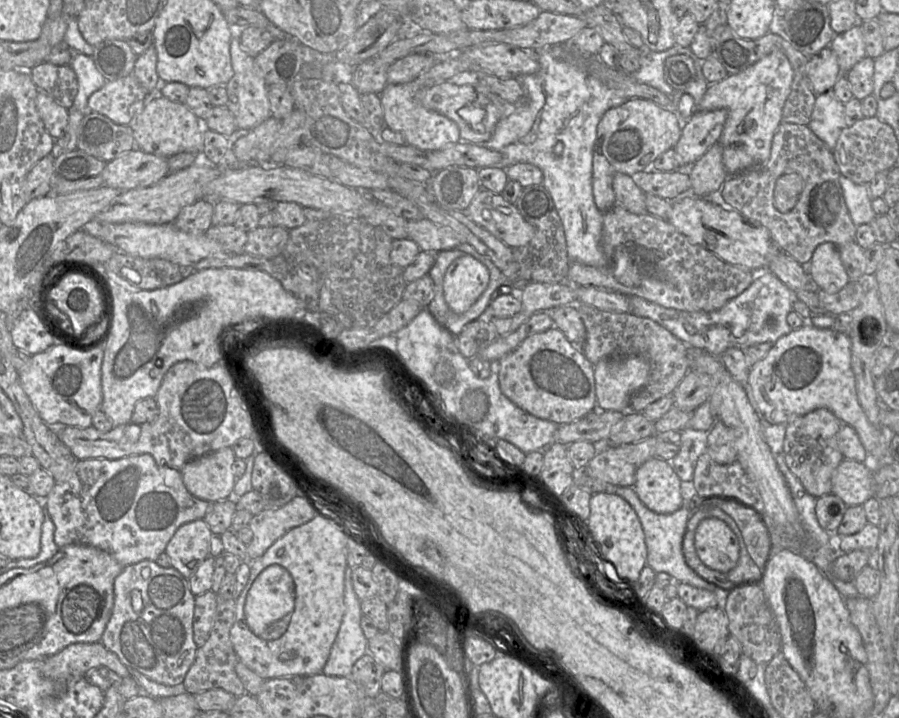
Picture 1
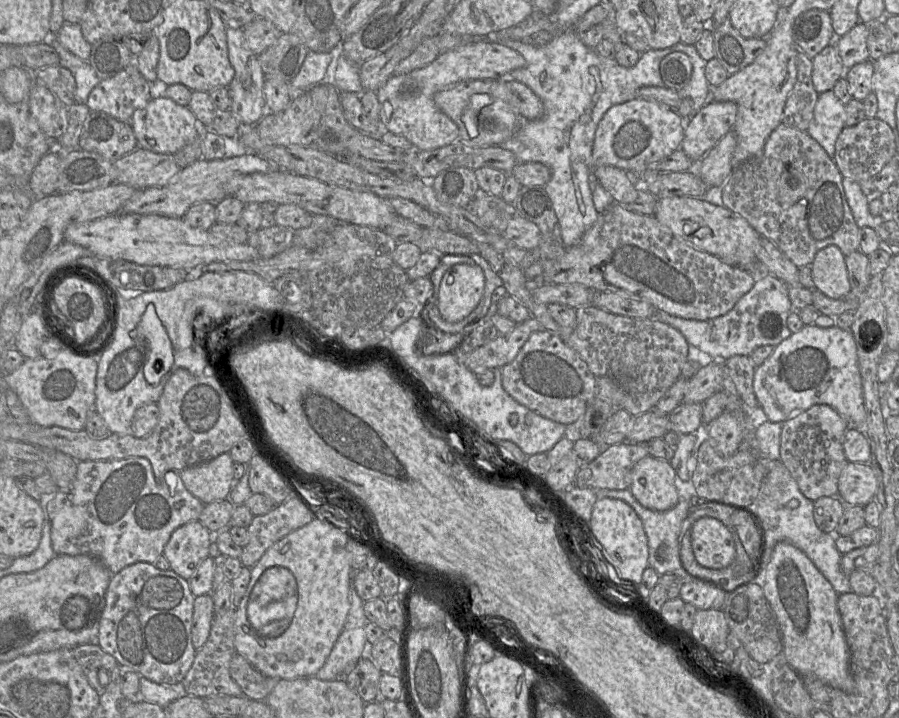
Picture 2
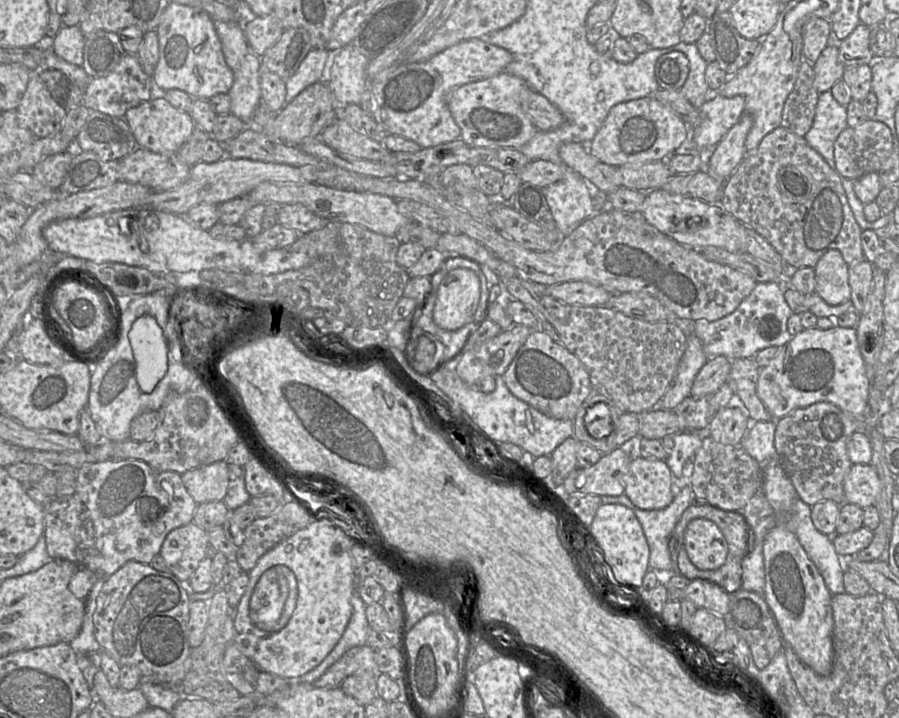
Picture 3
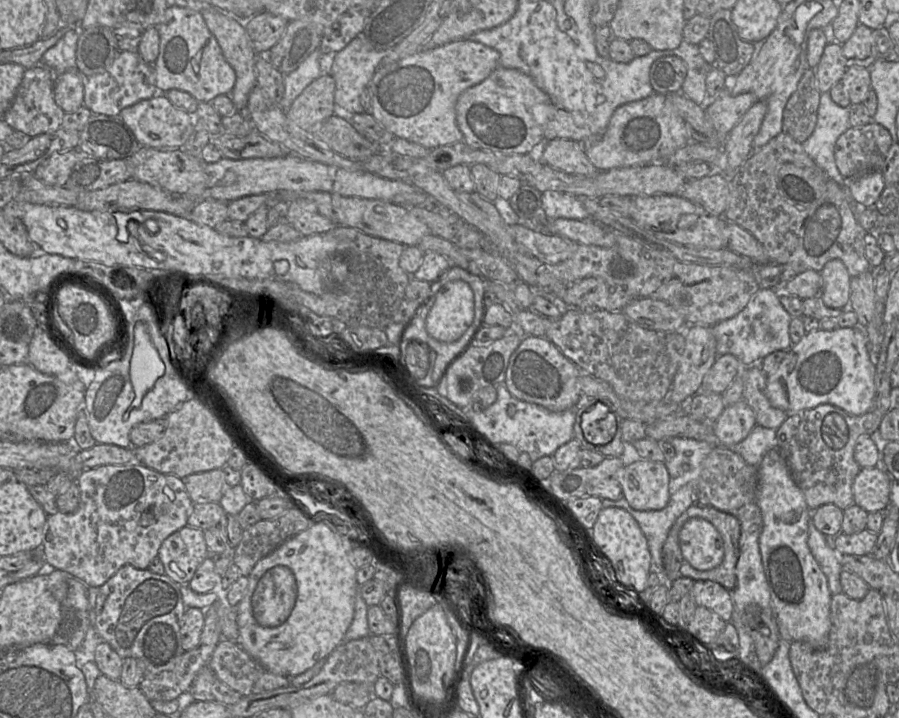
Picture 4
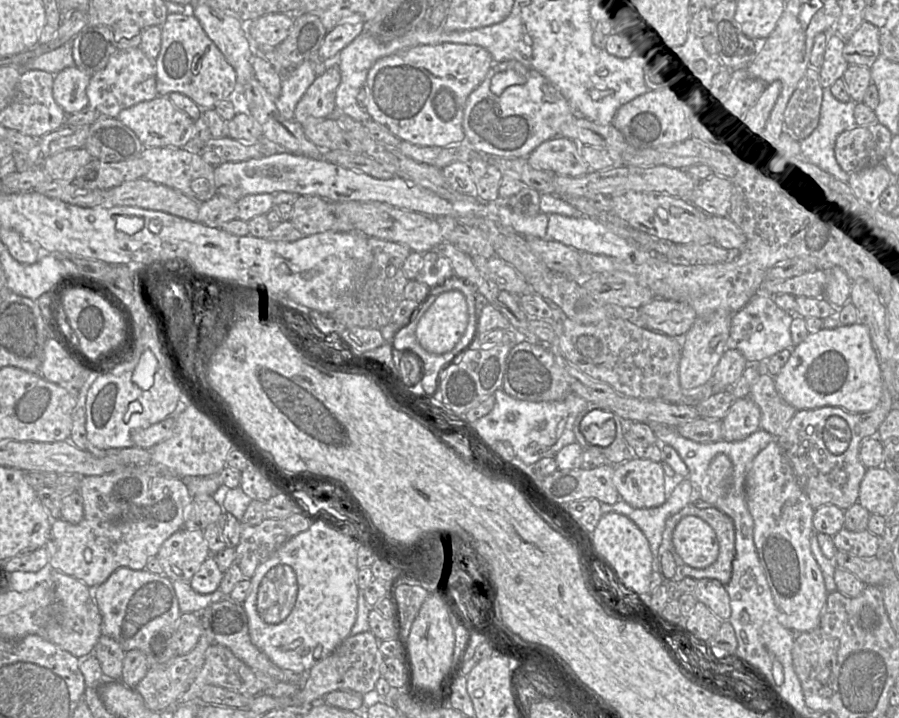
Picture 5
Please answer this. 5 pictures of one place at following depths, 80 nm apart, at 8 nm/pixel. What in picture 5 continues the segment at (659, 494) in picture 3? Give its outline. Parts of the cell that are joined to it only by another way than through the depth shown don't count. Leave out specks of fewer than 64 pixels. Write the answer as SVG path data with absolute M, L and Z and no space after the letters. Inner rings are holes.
M633 457L614 466L613 484L630 506L655 508L666 501L665 473L660 462Z

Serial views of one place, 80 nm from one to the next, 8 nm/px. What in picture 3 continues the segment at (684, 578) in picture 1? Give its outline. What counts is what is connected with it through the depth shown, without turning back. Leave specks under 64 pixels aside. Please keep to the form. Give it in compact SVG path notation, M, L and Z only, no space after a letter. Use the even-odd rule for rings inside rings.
M692 485L686 486L676 495L672 503L666 508L660 510L642 510L636 507L631 500L625 495L620 496L601 496L602 504L622 504L630 508L636 515L649 546L649 568L658 572L660 575L678 573L673 572L673 562L670 557L669 541L674 528L680 520L683 512L696 501L696 496L692 490Z

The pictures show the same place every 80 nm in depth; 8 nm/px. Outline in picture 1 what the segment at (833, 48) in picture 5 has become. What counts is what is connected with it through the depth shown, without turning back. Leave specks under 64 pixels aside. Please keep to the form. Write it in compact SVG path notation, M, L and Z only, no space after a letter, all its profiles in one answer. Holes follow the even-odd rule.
M828 46L808 57L807 76L813 92L819 95L833 89L841 76L841 69L834 51Z

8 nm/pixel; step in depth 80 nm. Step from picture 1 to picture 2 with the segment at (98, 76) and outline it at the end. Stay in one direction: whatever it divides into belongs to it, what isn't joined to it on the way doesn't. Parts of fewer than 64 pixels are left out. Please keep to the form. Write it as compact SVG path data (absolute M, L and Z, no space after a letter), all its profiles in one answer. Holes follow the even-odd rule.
M50 35L44 40L57 51L59 65L71 71L76 82L75 102L86 103L90 92L101 81L97 73L87 60L82 60L67 49L57 40L55 35Z

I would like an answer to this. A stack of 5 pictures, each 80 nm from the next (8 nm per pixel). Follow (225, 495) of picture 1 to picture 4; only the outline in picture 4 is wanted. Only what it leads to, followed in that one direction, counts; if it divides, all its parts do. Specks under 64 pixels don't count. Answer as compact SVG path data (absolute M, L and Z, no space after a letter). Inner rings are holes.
M222 469L191 474L182 480L193 503L219 502L227 488Z

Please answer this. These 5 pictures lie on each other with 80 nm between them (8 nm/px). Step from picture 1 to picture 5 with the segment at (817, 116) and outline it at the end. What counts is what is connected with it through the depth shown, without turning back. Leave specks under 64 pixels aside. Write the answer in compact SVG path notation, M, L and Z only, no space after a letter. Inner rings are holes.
M829 88L823 89L818 125L804 141L799 143L799 159L841 185L845 185L846 175L842 174L837 166L834 146L839 134L857 127L854 119L855 106L856 103L851 100L846 103L837 100Z

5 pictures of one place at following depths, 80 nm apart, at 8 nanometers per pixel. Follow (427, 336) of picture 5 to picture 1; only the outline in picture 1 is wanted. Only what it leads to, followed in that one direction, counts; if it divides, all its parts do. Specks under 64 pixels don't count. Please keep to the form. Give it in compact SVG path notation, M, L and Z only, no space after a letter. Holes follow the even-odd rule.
M464 254L447 268L443 294L455 314L466 312L482 295L489 283L489 270L474 257Z

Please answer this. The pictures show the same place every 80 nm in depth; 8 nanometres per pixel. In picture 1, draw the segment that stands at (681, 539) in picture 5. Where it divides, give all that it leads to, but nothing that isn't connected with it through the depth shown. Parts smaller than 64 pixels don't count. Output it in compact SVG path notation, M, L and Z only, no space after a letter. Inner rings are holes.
M718 518L702 520L695 532L695 549L710 569L728 573L738 563L740 547L735 533Z

